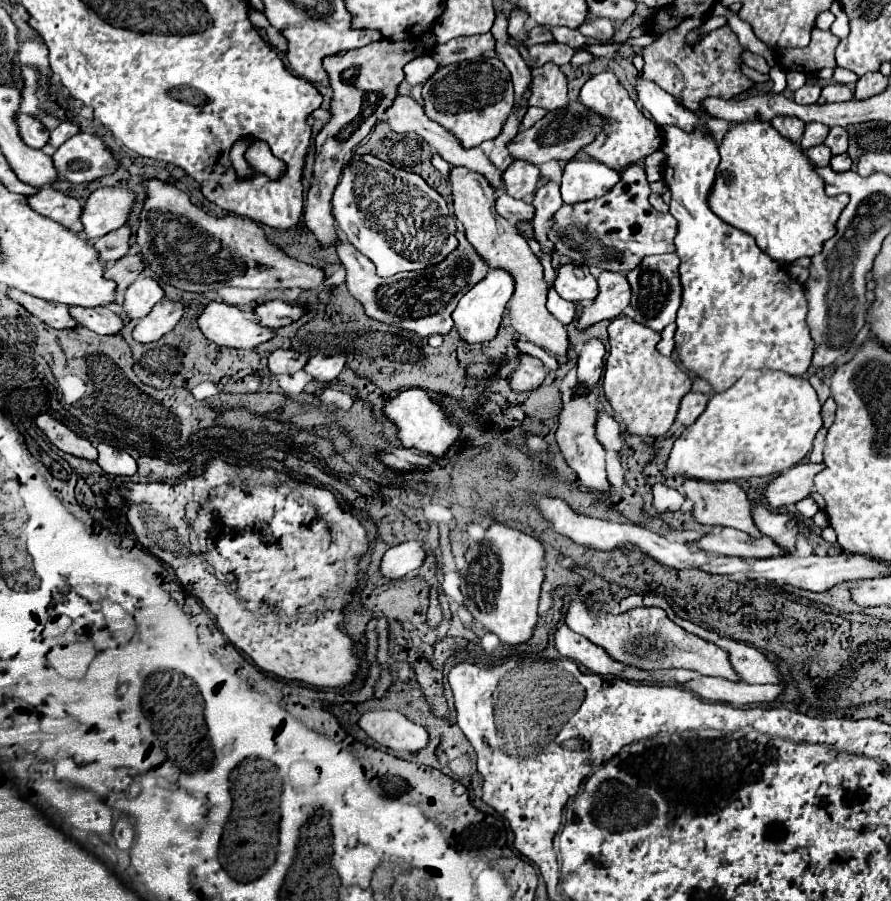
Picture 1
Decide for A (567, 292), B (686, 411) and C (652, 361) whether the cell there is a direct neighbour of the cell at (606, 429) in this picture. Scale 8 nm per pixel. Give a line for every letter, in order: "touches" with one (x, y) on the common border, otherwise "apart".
A: apart
B: apart
C: touches (619, 422)

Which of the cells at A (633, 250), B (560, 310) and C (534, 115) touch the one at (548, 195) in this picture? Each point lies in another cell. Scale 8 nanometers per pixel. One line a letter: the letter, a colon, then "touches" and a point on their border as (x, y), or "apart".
A: touches (552, 228)
B: apart
C: apart

